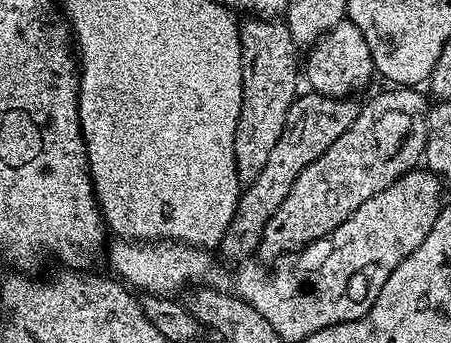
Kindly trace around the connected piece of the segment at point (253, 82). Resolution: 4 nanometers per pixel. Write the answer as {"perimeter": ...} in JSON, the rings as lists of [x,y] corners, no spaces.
{"perimeter":[[[249,17],[240,24],[241,33],[241,108],[239,121],[235,125],[235,165],[237,176],[243,185],[255,181],[263,164],[268,160],[271,149],[279,141],[279,133],[283,133],[283,125],[287,125],[287,113],[293,100],[299,94],[299,48],[293,39],[291,29],[277,17]]]}

